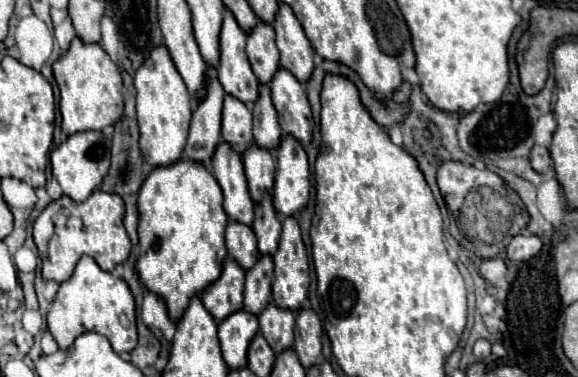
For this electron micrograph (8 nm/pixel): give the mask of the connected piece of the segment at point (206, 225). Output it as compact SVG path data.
M180 159L170 167L156 167L144 181L138 197L140 257L136 273L142 285L158 295L168 315L178 323L194 295L212 285L226 259L224 229L228 215L222 209L222 189L202 163Z

